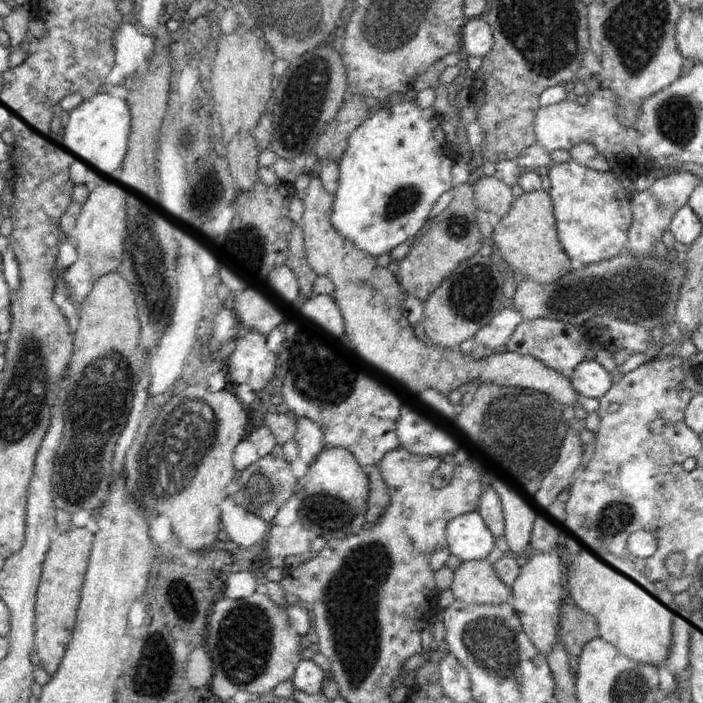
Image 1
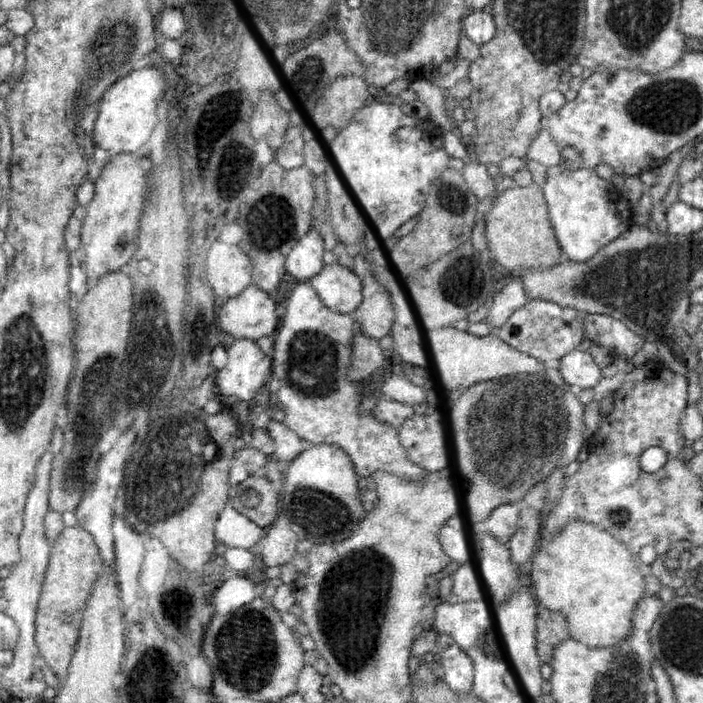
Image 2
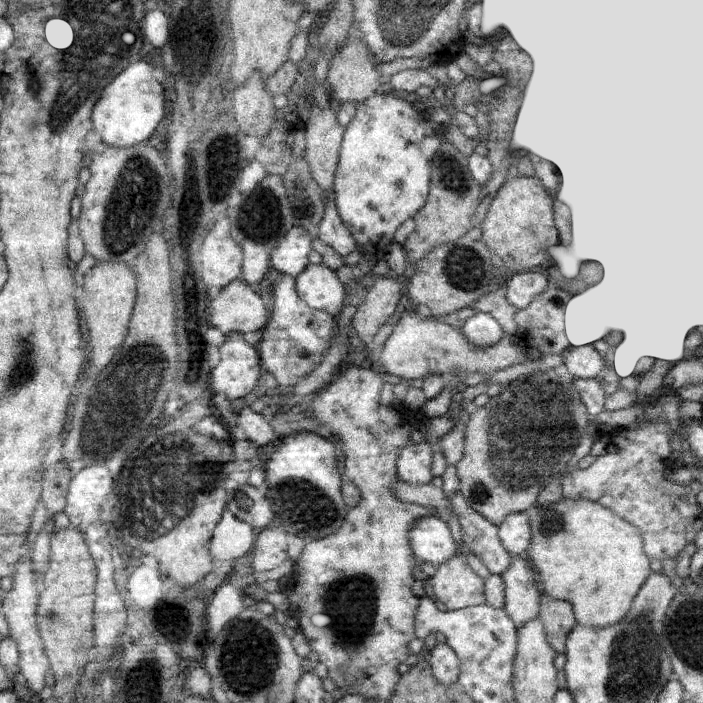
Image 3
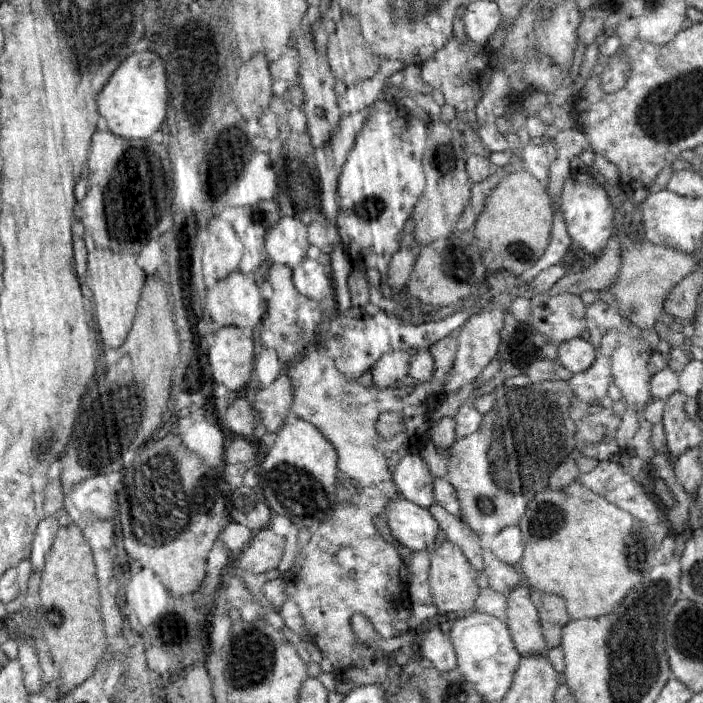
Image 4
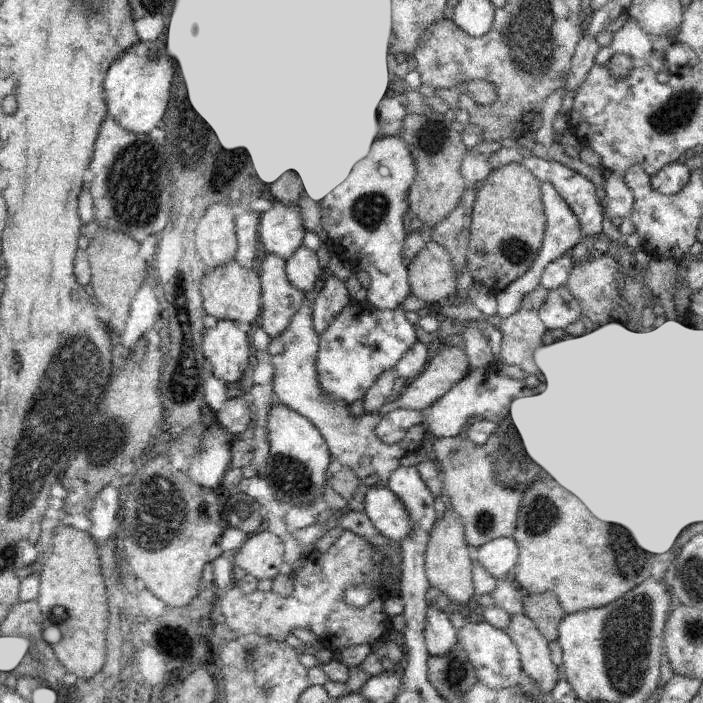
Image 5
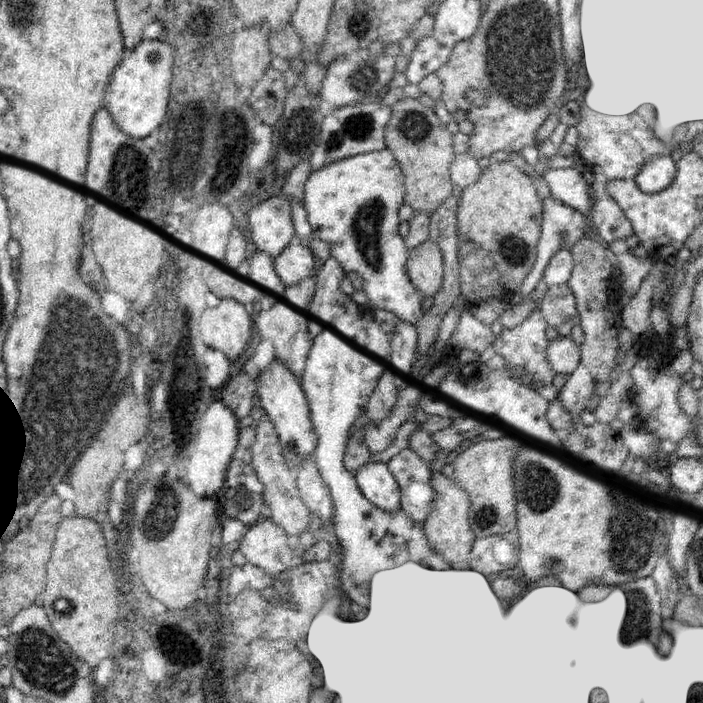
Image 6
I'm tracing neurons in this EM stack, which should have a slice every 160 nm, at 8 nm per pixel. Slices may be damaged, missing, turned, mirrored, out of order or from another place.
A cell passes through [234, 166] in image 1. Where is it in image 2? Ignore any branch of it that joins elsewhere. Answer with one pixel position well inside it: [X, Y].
[269, 122]

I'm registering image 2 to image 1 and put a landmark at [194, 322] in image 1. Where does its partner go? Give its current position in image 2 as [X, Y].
[189, 334]

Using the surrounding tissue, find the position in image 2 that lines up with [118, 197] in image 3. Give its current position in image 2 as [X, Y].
[126, 194]

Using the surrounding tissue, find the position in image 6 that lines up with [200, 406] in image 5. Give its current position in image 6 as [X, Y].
[205, 395]

